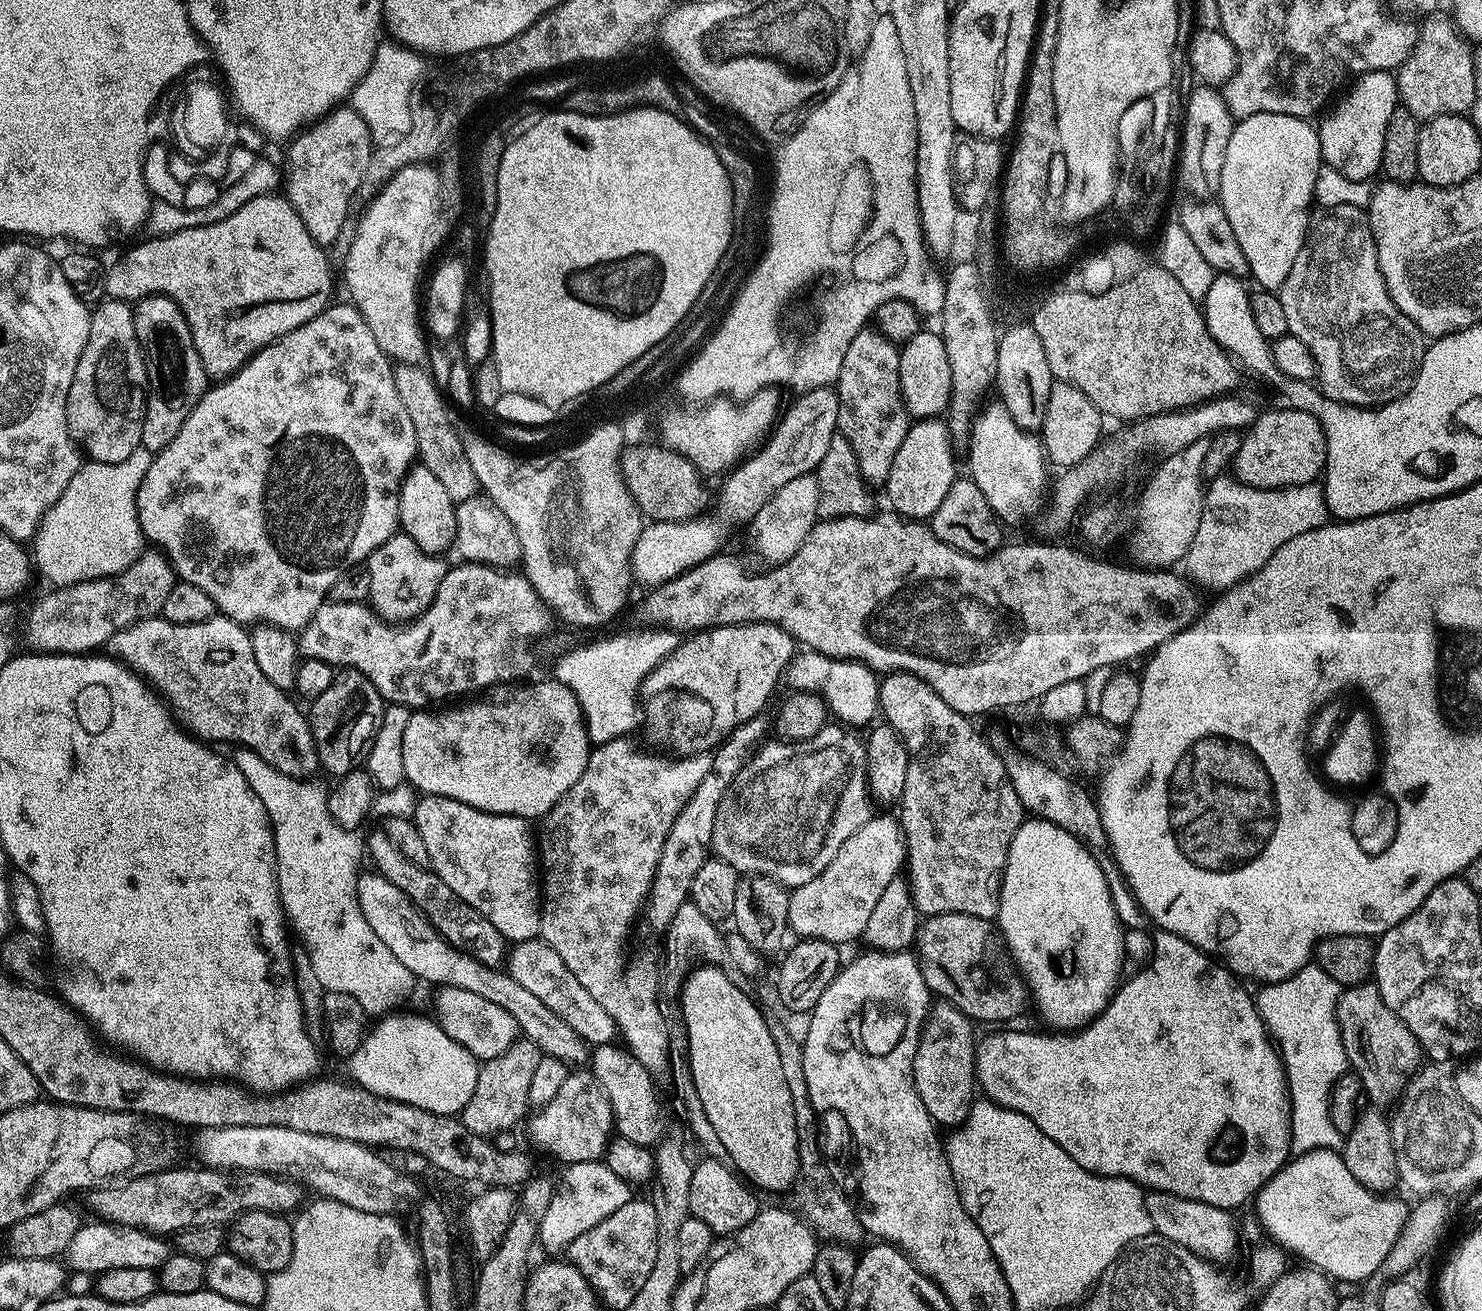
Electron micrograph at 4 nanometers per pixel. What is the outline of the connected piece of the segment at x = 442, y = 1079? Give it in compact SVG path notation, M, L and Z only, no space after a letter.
M404 1010L382 1016L348 1058L351 1081L374 1095L408 1103L437 1115L456 1116L474 1094L480 1062L464 1046L446 1035L435 1019L429 1018L406 1014Z

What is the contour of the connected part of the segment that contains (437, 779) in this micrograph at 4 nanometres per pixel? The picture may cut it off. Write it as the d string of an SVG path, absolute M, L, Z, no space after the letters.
M555 678L528 683L501 687L497 700L480 700L449 712L413 711L406 722L406 734L402 734L405 781L417 793L454 798L483 812L520 816L529 822L543 818L568 793L570 786L582 778L590 741L578 700L566 685Z

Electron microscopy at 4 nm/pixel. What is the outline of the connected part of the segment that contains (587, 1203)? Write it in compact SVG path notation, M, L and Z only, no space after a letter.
M578 1162L567 1165L560 1176L560 1182L555 1185L552 1201L545 1217L542 1218L538 1244L548 1252L560 1252L571 1249L577 1233L582 1225L597 1224L606 1215L604 1208L604 1176L606 1168L600 1162Z

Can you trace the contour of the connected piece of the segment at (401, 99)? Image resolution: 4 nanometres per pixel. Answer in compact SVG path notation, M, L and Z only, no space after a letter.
M381 42L376 47L370 70L356 83L356 89L350 97L351 107L366 122L370 138L376 148L389 148L406 134L410 134L412 125L412 92L421 83L425 57L413 48L399 42Z

